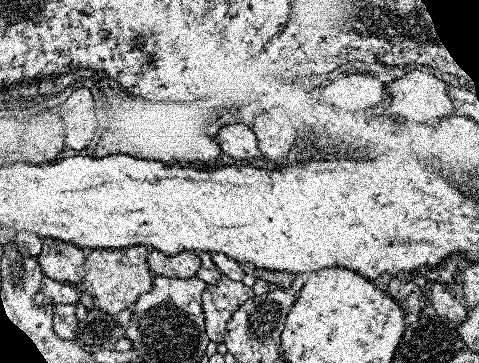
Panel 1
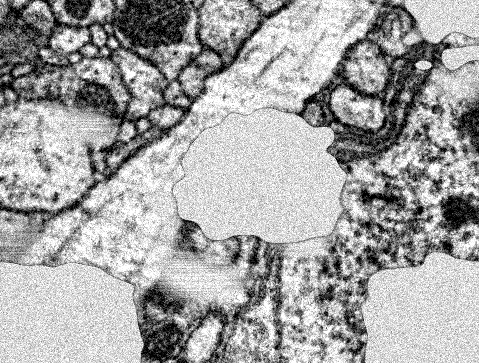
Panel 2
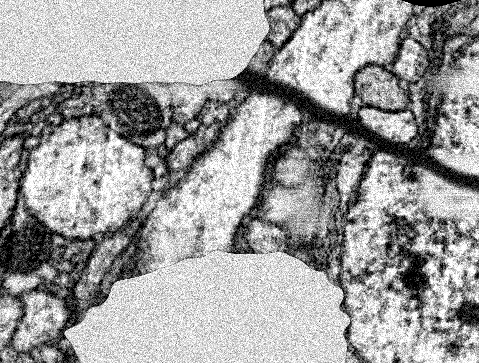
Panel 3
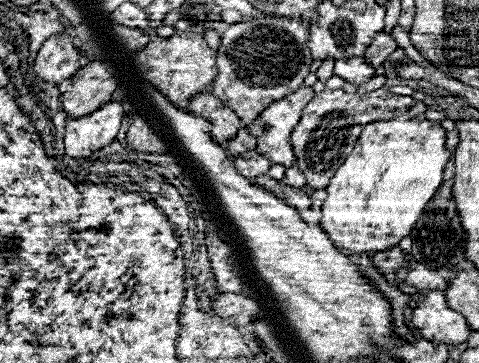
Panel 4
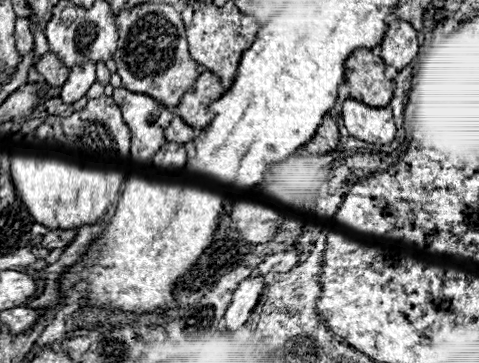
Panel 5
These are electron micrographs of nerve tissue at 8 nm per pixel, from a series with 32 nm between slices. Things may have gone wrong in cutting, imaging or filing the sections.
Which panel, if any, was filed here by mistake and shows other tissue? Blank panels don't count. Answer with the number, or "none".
none

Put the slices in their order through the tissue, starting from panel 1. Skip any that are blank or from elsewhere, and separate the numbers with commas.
1, 2, 4, 5, 3

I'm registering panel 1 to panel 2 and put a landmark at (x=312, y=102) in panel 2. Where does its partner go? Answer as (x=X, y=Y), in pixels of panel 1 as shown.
(x=98, y=155)

